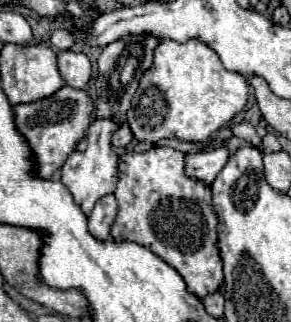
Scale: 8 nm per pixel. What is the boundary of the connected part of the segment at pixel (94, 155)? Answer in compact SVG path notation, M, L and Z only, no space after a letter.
M96 119L90 123L88 129L88 147L86 151L72 151L68 155L68 161L62 165L60 173L62 173L62 183L66 185L66 189L72 193L76 205L88 215L94 207L94 203L106 195L106 193L114 193L116 183L118 183L118 163L120 163L120 155L112 151L110 145L110 137L116 131L116 123L112 119Z

